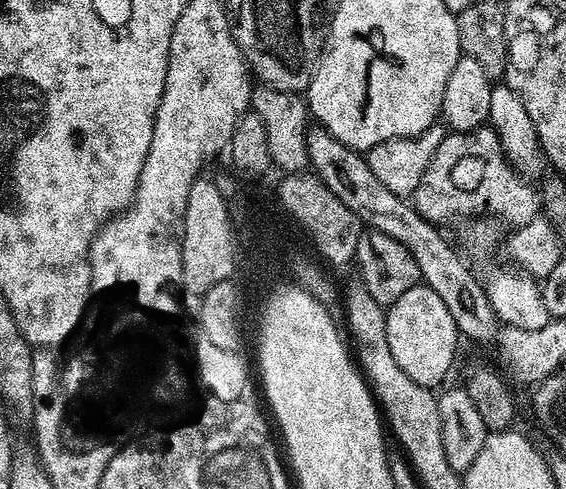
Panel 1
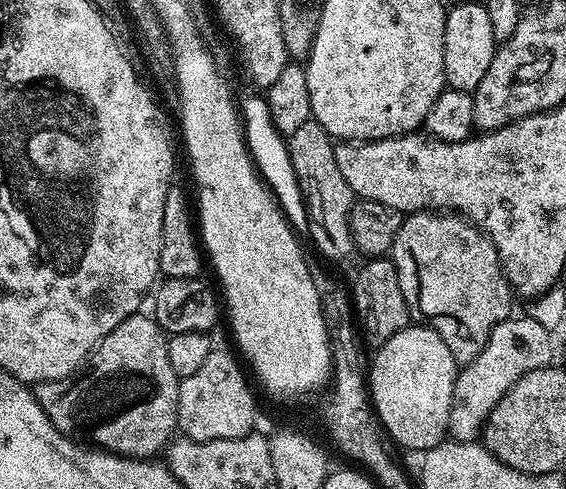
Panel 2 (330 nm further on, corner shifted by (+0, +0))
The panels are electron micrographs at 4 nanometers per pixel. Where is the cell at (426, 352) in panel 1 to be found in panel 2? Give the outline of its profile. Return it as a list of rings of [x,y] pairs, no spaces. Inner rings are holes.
[[[423,322],[409,323],[375,352],[372,364],[370,360],[370,395],[376,416],[393,445],[401,444],[423,454],[448,436],[450,402],[458,371],[454,354]]]

